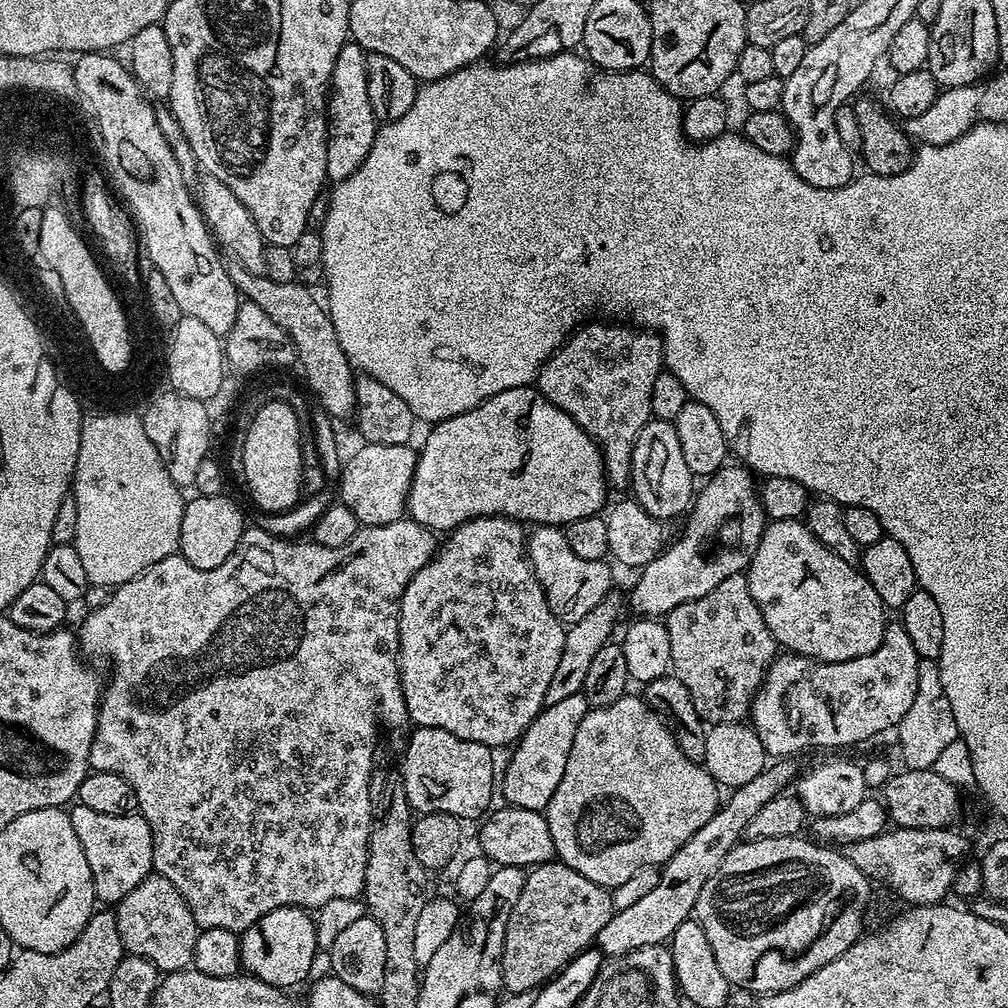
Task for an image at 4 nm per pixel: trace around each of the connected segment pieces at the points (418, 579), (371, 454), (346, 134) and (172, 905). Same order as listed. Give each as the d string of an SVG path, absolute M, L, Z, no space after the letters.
M479 516L460 524L447 533L445 542L432 557L432 561L406 586L406 590L400 599L400 646L398 659L400 662L400 681L402 682L402 694L406 698L406 710L409 721L416 728L437 728L438 730L450 730L458 738L466 738L470 742L482 742L486 747L499 750L503 744L515 745L520 735L534 722L534 718L545 707L544 699L546 690L550 690L550 682L554 679L554 670L558 670L558 658L562 658L562 646L566 625L562 623L550 610L546 602L546 594L534 574L531 562L528 561L526 551L526 528L518 520L511 520L508 516Z
M366 443L350 462L342 466L338 477L338 500L354 510L354 518L358 518L361 526L386 526L395 520L405 519L418 455L417 449L412 447L411 443L394 446Z
M355 42L342 46L332 71L332 83L328 93L328 145L326 146L326 174L328 180L339 182L350 178L366 154L374 146L378 121L370 106L370 94L366 94L366 62L368 56Z
M150 874L114 906L118 934L129 956L141 956L164 974L189 967L196 958L198 929L190 906L167 878Z

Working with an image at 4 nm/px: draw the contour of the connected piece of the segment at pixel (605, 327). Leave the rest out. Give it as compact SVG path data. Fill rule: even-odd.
M624 322L592 323L577 327L565 339L559 350L540 367L540 374L534 384L551 404L566 410L566 414L570 414L574 422L578 422L578 426L582 426L582 430L586 430L586 434L590 434L595 440L600 447L600 455L604 458L604 470L609 485L613 489L627 489L632 478L634 442L649 420L653 419L651 390L654 378L658 378L664 368L664 346L657 333L639 326L629 326Z

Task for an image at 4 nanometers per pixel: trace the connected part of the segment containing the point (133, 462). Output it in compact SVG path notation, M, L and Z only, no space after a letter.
M116 413L93 415L93 420L85 419L80 429L78 462L74 477L74 495L78 506L78 530L75 545L78 558L86 569L89 585L108 584L119 586L142 575L162 558L173 555L180 543L180 527L186 503L181 489L166 474L166 466L156 459L155 452L141 432L144 424Z

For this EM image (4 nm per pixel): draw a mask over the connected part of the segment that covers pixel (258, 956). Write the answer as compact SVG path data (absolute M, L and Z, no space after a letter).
M303 908L270 910L270 914L258 918L254 926L239 933L239 938L240 962L247 975L257 976L262 982L285 990L291 990L313 975L312 963L316 960L318 945L316 921L311 911Z

